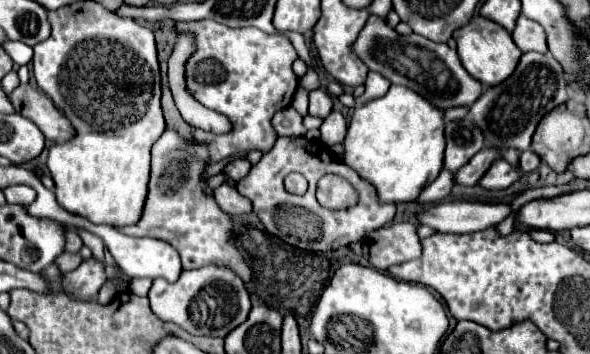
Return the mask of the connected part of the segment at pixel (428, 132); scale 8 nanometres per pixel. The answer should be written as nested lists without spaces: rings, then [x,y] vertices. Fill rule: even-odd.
[[[390,86],[390,90],[382,98],[374,98],[364,106],[356,108],[348,126],[348,134],[344,140],[344,162],[350,164],[362,178],[370,180],[382,202],[408,202],[416,200],[426,184],[434,182],[444,164],[444,110],[440,112],[434,104],[430,104],[424,96],[410,88]]]

